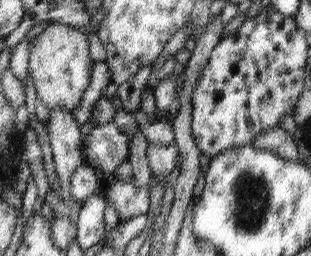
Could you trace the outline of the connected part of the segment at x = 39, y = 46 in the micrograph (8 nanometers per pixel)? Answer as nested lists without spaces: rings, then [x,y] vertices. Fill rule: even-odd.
[[[50,22],[37,36],[36,41],[32,43],[28,72],[36,88],[38,104],[44,104],[50,111],[58,105],[72,111],[88,89],[92,68],[92,60],[88,56],[88,40],[76,27],[58,22]]]

